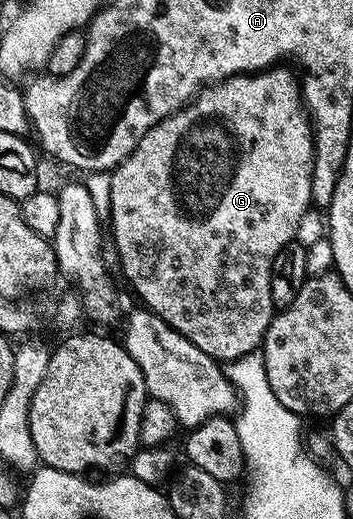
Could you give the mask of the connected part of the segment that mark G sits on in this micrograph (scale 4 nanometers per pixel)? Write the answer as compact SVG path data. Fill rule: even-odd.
M276 64L266 72L248 72L246 74L234 74L231 78L225 78L222 82L204 85L203 89L187 103L182 106L176 114L170 114L158 122L153 128L149 128L145 132L145 136L141 136L141 140L137 144L137 148L133 148L133 152L125 159L121 165L116 166L110 171L111 178L111 220L115 228L115 246L119 249L119 262L123 265L123 274L127 277L127 282L132 286L134 297L139 298L146 309L152 310L157 316L161 316L161 320L165 320L165 324L169 324L177 332L181 332L181 336L185 336L193 344L197 344L197 348L201 348L201 352L205 352L211 358L218 360L220 363L228 364L234 358L243 358L246 354L251 354L260 349L263 345L263 337L269 328L273 317L273 311L276 309L271 299L271 265L277 256L277 252L281 252L281 248L285 248L296 237L295 234L299 230L299 225L303 222L303 217L307 214L307 209L312 209L311 200L311 177L313 176L313 164L315 163L315 132L311 125L311 116L307 112L307 107L303 104L303 91L301 89L300 79L297 77L294 69L286 70L286 65Z

